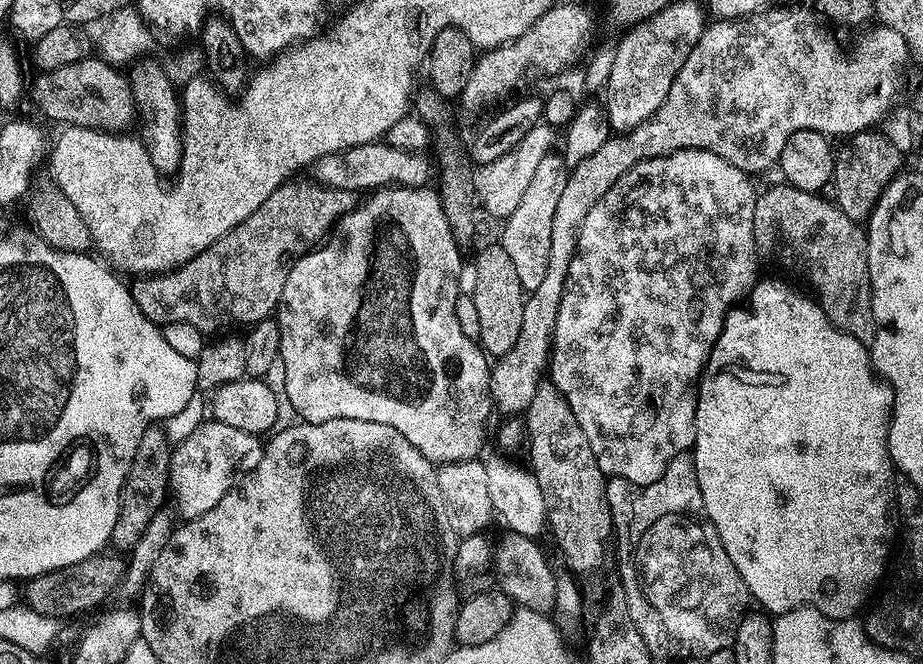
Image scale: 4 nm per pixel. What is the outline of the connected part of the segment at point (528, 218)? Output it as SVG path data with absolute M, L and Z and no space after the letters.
M549 154L539 163L526 189L522 194L522 202L503 221L504 240L502 246L506 254L510 254L510 262L514 262L514 271L522 282L525 293L538 290L542 277L546 274L546 262L550 262L550 225L554 219L554 210L558 207L558 197L570 175L569 165L564 163L560 154Z

